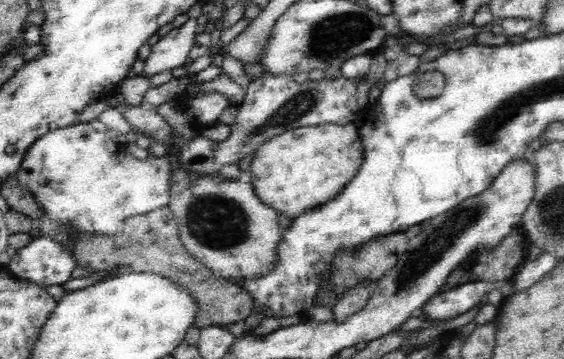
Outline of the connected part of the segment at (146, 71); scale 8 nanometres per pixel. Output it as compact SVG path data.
M188 18L183 25L173 28L167 35L159 36L159 40L151 45L152 53L145 60L141 75L149 78L162 71L177 70L188 64L190 47L196 37L196 20Z

